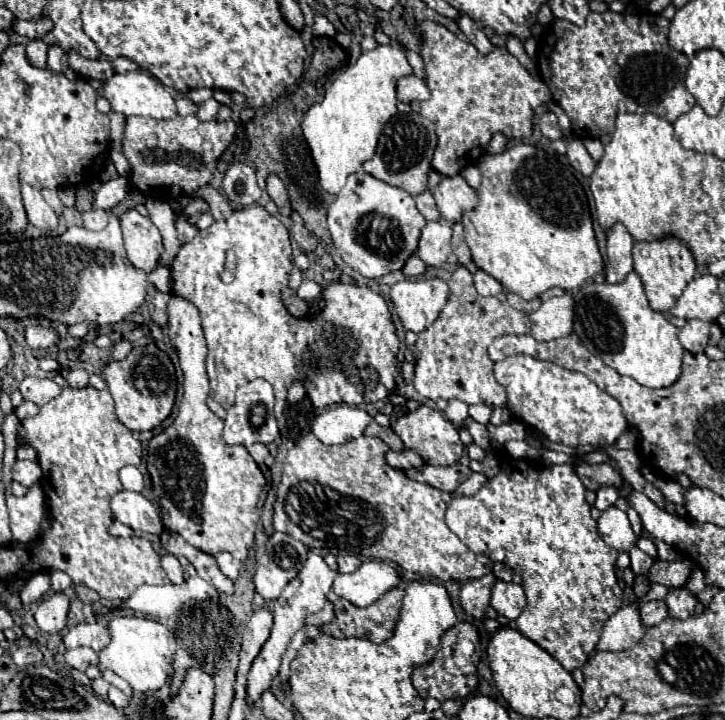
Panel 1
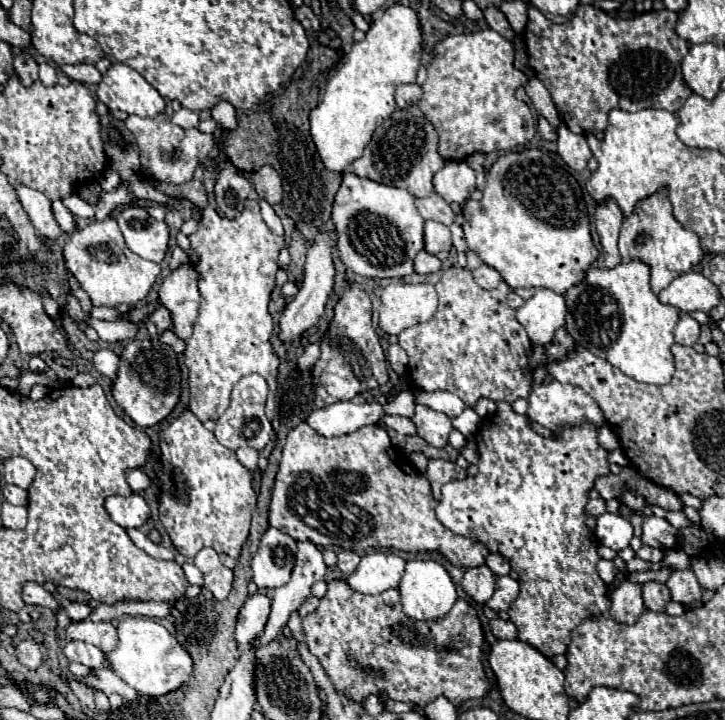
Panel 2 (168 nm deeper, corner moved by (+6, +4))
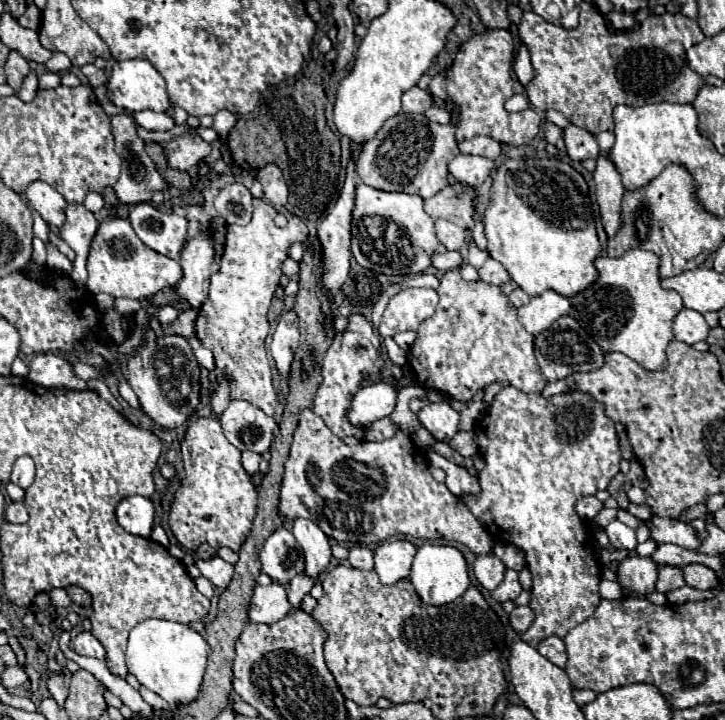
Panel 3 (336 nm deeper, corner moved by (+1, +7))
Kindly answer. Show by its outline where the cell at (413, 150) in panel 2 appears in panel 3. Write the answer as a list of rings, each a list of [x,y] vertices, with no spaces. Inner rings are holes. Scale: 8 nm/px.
[[[397,113],[387,119],[373,139],[363,145],[357,159],[357,173],[369,187],[381,191],[403,191],[423,199],[433,197],[447,187],[447,165],[459,155],[455,127],[431,123],[425,115]]]

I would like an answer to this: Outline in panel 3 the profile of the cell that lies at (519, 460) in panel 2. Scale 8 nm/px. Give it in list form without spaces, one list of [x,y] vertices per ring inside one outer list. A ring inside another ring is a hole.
[[[505,387],[501,389],[493,403],[489,405],[489,413],[481,419],[481,423],[475,427],[475,435],[477,435],[477,445],[479,445],[479,453],[485,459],[485,469],[479,473],[479,485],[481,485],[481,495],[465,495],[461,497],[461,501],[471,509],[471,513],[477,517],[477,521],[487,529],[490,535],[494,536],[495,541],[506,541],[517,545],[519,549],[525,551],[525,559],[527,559],[527,567],[533,575],[533,587],[531,587],[531,603],[529,607],[535,611],[535,621],[533,625],[521,635],[521,639],[525,643],[529,643],[531,647],[537,647],[541,639],[549,637],[549,635],[557,635],[557,637],[565,637],[569,633],[569,629],[573,629],[575,625],[583,623],[585,619],[589,619],[595,611],[595,607],[601,601],[599,595],[599,581],[601,581],[601,561],[595,549],[595,539],[591,535],[591,531],[585,527],[583,519],[575,513],[575,501],[581,499],[583,495],[595,495],[598,491],[603,491],[609,484],[609,479],[613,479],[619,473],[619,461],[621,461],[621,451],[619,451],[619,435],[615,431],[615,423],[607,417],[603,403],[591,399],[591,395],[573,389],[567,393],[559,393],[553,397],[543,397],[541,393],[523,393],[515,387]]]

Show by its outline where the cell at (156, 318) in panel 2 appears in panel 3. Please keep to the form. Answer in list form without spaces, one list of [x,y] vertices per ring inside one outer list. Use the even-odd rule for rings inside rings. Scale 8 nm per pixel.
[[[185,309],[181,311],[179,319],[175,323],[169,325],[162,325],[161,328],[155,330],[157,337],[165,335],[181,335],[185,339],[195,337],[195,319],[197,319],[197,311],[195,309]]]

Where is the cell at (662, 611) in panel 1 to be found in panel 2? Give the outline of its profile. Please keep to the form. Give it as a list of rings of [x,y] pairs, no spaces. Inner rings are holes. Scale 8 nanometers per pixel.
[[[646,582],[646,584],[642,586],[642,598],[644,598],[646,610],[664,612],[664,610],[666,610],[666,604],[670,602],[670,592],[668,592],[666,584]]]

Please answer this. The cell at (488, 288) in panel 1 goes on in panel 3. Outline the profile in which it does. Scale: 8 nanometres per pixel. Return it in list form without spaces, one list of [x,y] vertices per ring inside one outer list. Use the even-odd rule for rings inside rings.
[[[487,259],[485,261],[485,265],[479,269],[479,275],[481,275],[481,279],[485,281],[485,283],[491,283],[491,285],[503,285],[503,283],[507,283],[511,277],[509,277],[509,273],[507,273],[507,269],[499,263],[499,261],[495,261],[495,259]]]

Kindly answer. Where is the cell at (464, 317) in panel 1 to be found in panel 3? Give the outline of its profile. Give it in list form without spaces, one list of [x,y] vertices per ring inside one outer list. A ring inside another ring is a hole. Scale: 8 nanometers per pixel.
[[[459,269],[447,271],[441,277],[441,285],[435,289],[439,295],[437,309],[431,319],[425,319],[417,329],[417,339],[409,351],[409,363],[417,373],[417,379],[427,389],[437,389],[457,401],[471,401],[479,389],[485,389],[497,381],[509,381],[513,387],[525,393],[539,393],[545,387],[545,379],[539,371],[533,353],[533,335],[517,319],[517,309],[501,293],[499,287],[487,283],[469,283],[459,275]]]

